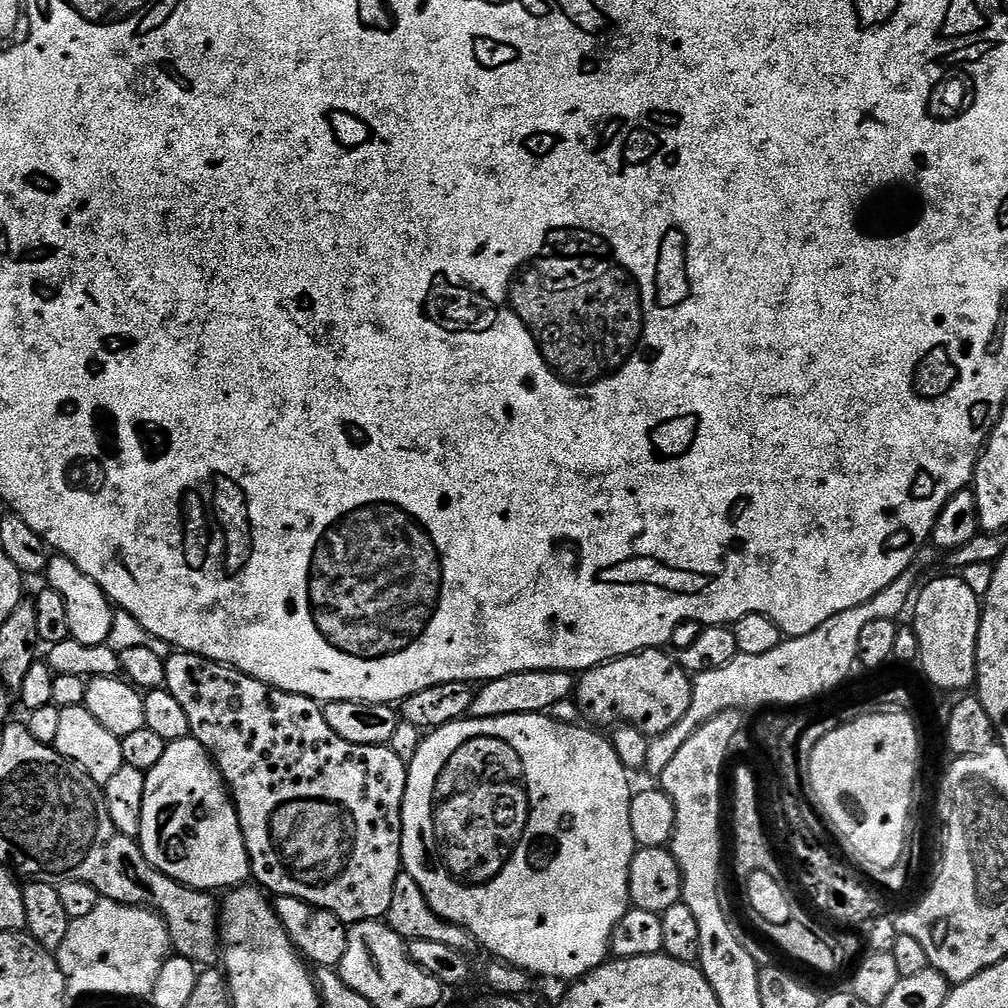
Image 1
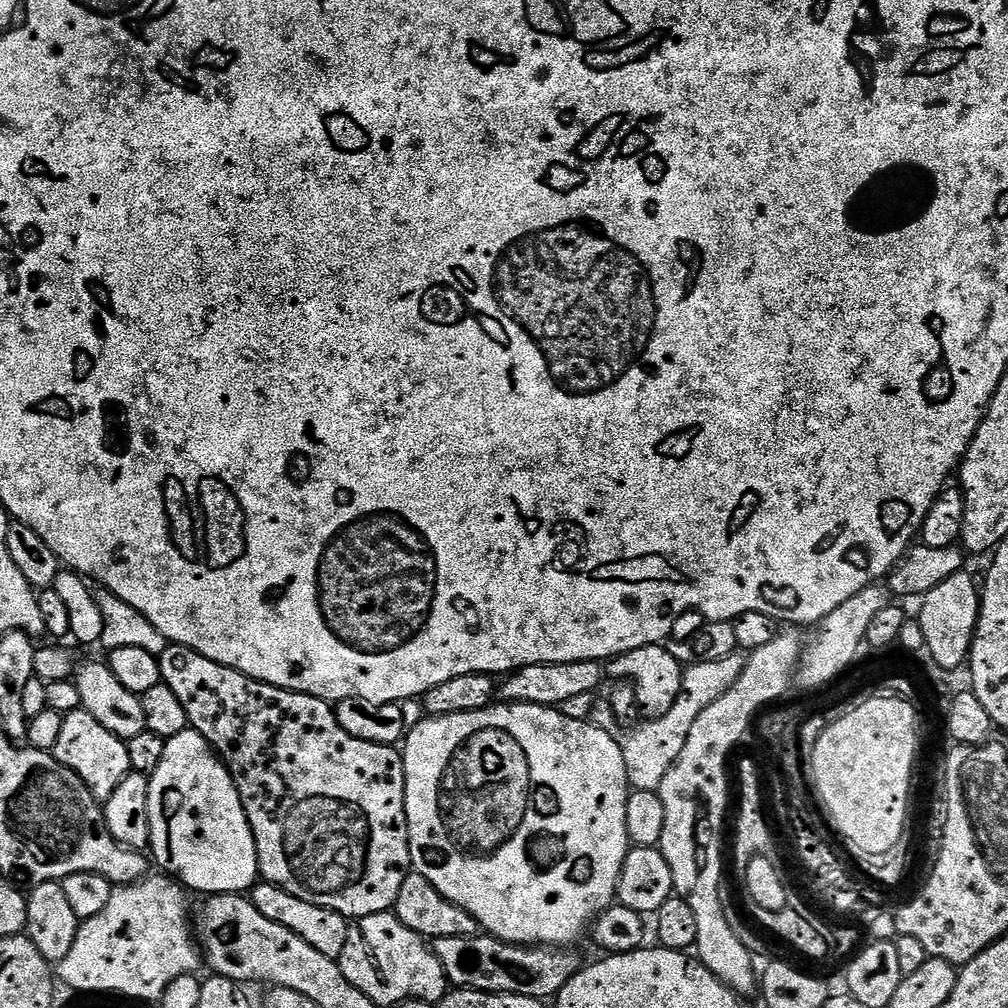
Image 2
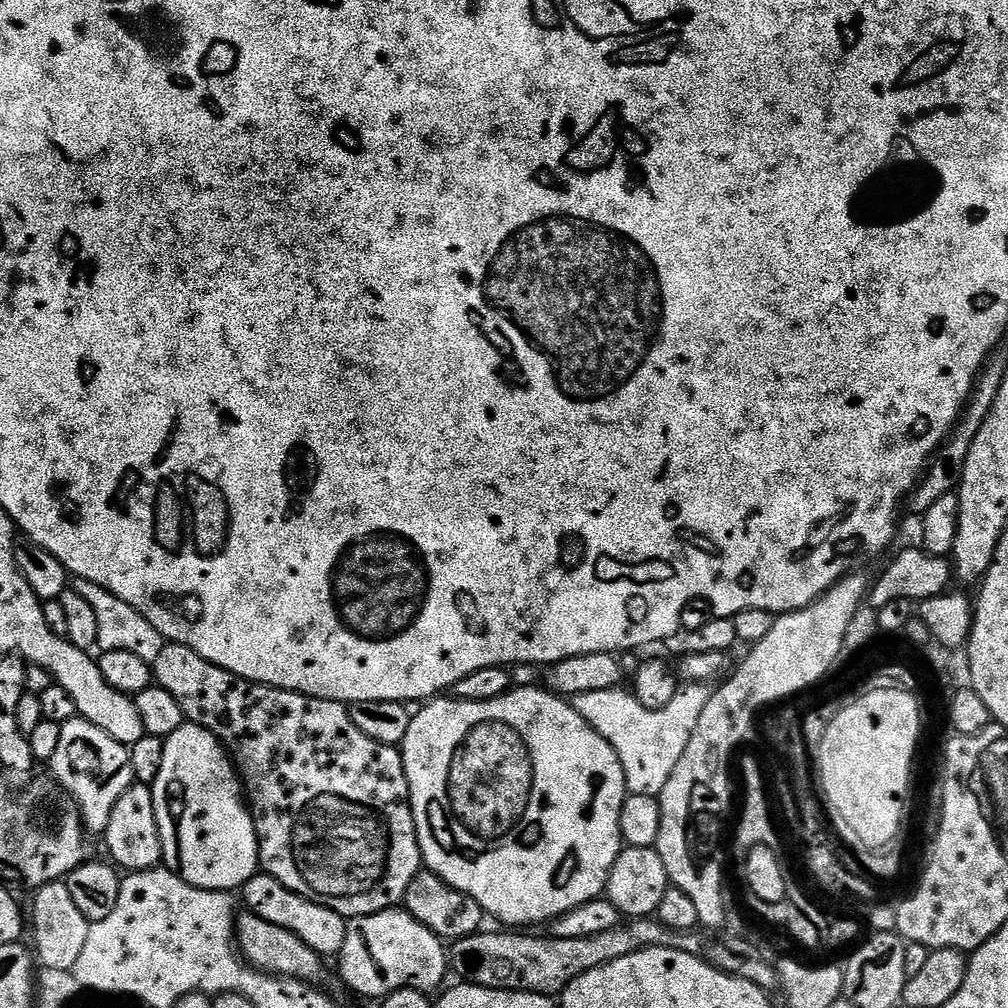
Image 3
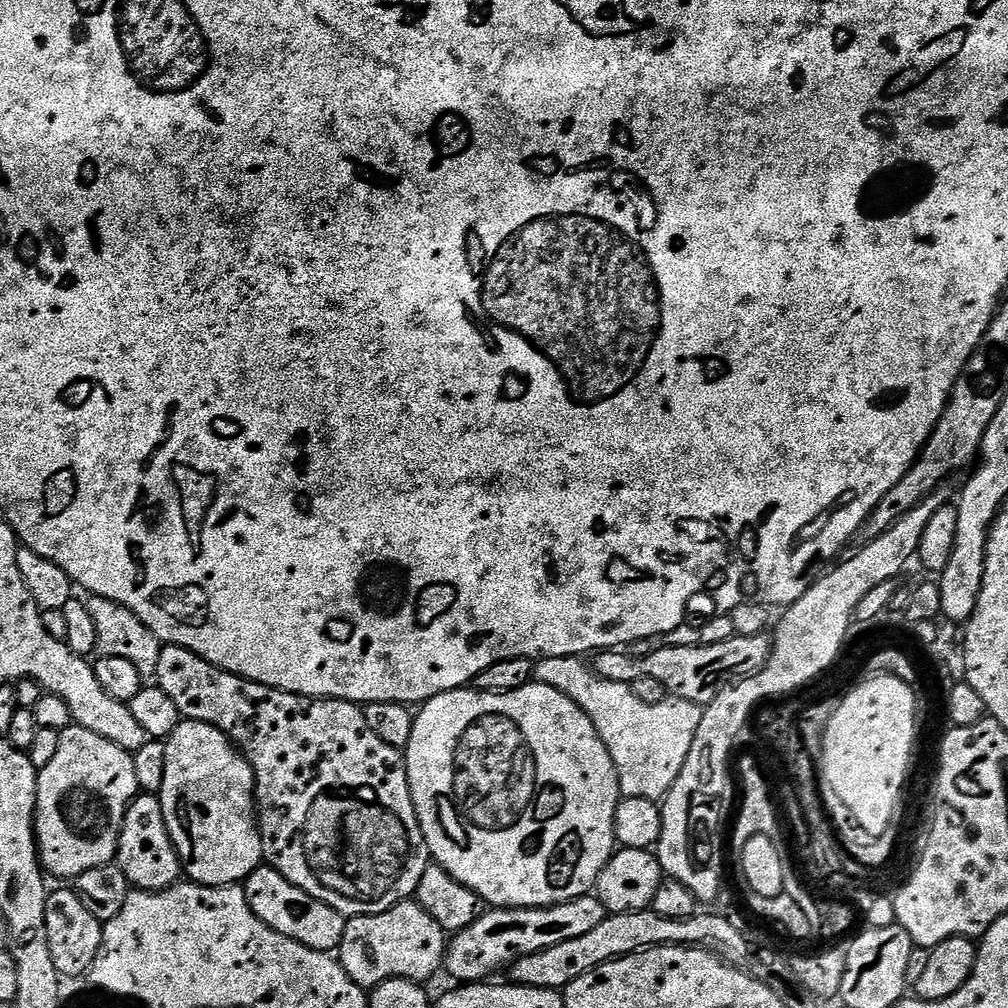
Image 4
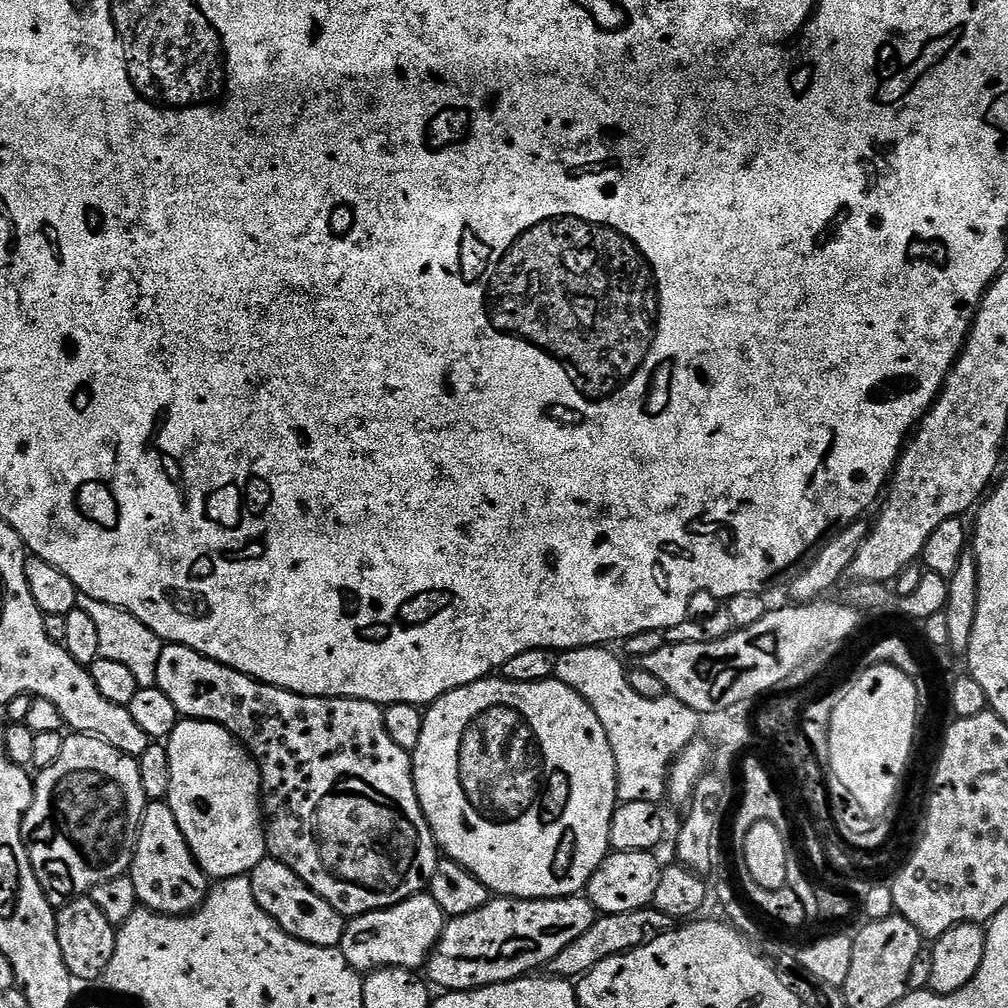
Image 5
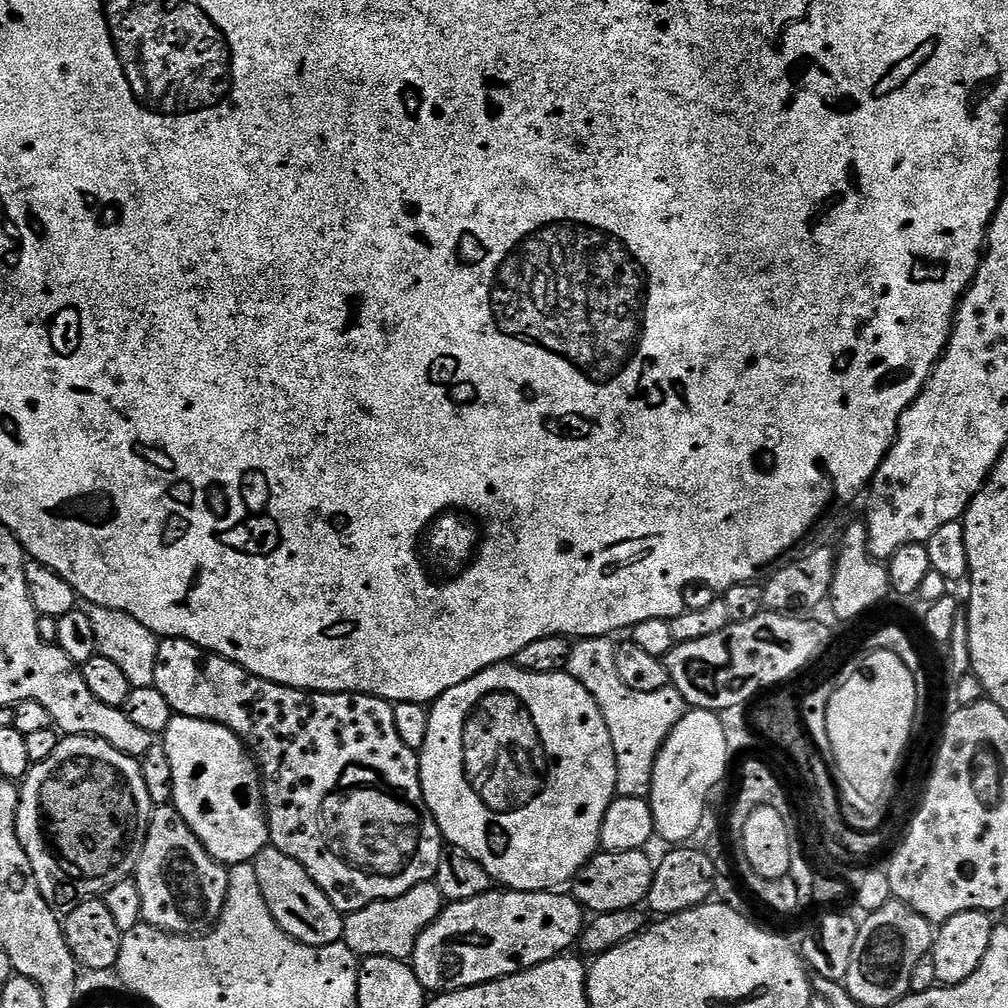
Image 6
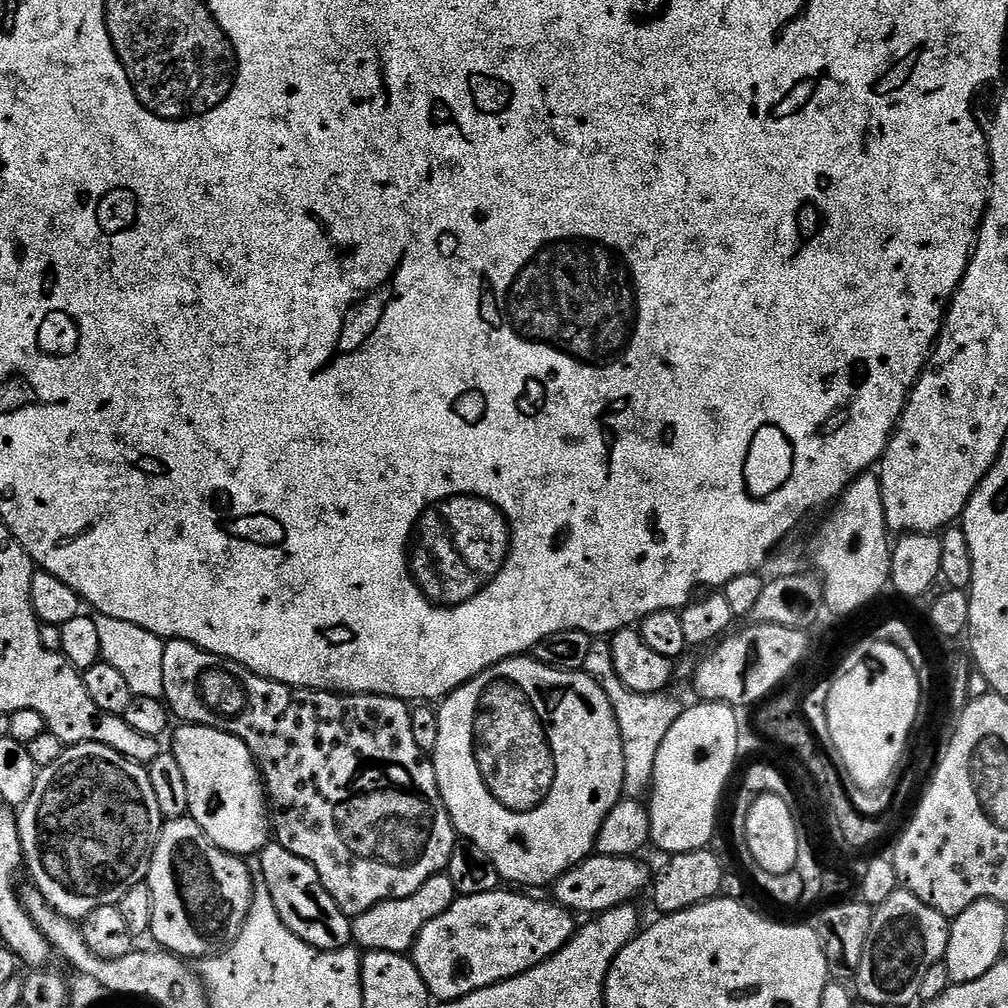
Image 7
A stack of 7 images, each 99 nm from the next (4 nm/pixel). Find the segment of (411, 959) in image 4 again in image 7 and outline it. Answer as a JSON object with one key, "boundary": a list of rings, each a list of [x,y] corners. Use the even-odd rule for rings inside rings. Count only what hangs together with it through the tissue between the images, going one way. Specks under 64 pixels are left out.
{"boundary":[[[448,875],[432,876],[414,894],[397,900],[383,900],[355,917],[352,920],[352,939],[361,949],[369,952],[411,953],[422,929],[442,915],[457,899],[456,887]]]}

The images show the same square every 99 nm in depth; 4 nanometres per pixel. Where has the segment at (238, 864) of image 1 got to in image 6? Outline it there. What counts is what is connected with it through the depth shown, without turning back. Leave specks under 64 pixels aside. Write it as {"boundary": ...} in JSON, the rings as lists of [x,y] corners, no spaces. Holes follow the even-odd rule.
{"boundary":[[[173,715],[170,726],[162,733],[162,746],[170,758],[172,804],[182,814],[186,826],[206,846],[213,860],[225,866],[255,861],[262,849],[269,847],[268,817],[264,807],[264,789],[258,765],[243,742],[226,726],[209,720]]]}

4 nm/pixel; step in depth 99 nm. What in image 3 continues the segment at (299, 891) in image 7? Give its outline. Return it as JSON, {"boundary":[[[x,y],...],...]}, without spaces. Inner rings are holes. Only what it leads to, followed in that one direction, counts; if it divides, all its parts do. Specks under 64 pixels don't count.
{"boundary":[[[267,874],[251,876],[243,886],[242,895],[248,903],[245,904],[247,911],[274,926],[282,926],[282,930],[290,930],[290,934],[302,938],[302,942],[306,942],[306,946],[310,946],[310,950],[314,950],[319,956],[339,957],[342,946],[346,942],[346,930],[348,929],[348,920],[345,917],[318,902],[307,900],[286,890],[282,882],[278,882]]]}

